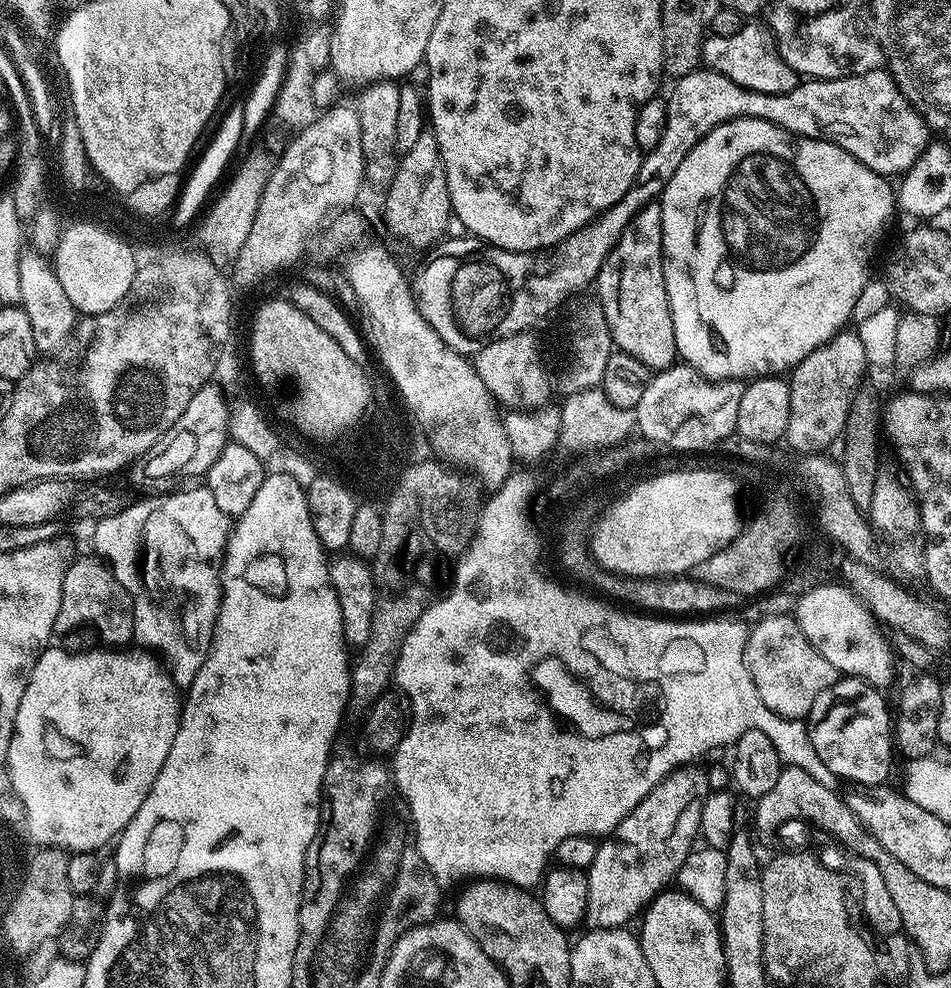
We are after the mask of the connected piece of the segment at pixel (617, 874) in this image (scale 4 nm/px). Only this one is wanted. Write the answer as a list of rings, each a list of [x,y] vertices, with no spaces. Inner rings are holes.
[[[685,766],[671,772],[666,779],[621,822],[614,833],[616,844],[601,843],[594,855],[594,860],[586,869],[588,885],[586,886],[586,912],[583,923],[589,929],[594,928],[624,928],[627,920],[635,921],[651,904],[652,900],[665,891],[677,879],[680,867],[686,862],[688,855],[694,849],[692,839],[697,839],[702,818],[702,806],[709,794],[708,777],[696,766]]]

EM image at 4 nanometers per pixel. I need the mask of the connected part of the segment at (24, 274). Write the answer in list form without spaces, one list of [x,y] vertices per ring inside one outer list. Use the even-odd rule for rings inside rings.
[[[21,251],[18,262],[18,290],[20,291],[19,307],[24,309],[26,318],[30,318],[30,327],[34,330],[34,346],[37,353],[56,352],[78,328],[78,313],[70,298],[66,298],[66,290],[62,290],[62,282],[58,282],[55,267],[40,252]]]

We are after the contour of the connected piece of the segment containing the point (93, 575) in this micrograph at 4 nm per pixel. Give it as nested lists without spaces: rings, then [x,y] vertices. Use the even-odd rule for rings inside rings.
[[[89,554],[69,563],[62,582],[62,606],[58,606],[55,631],[63,634],[80,629],[91,630],[105,640],[108,646],[128,646],[134,640],[134,610],[132,596],[118,582],[105,561]],[[129,643],[129,644],[128,644]]]

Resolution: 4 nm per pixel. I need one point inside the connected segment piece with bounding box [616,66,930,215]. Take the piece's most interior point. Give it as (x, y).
(866, 115)

